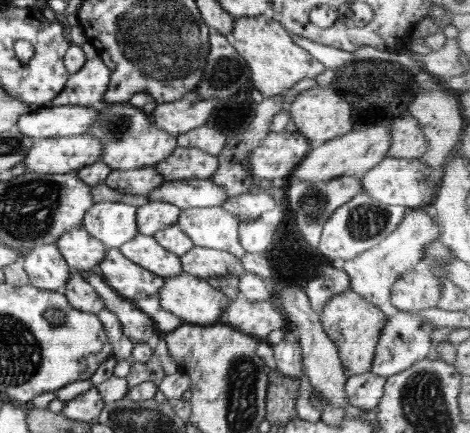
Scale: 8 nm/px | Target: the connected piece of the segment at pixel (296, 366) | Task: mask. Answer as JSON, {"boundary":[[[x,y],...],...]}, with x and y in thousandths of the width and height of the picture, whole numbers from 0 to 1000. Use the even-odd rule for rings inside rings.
{"boundary":[[[613,760],[606,781],[581,797],[587,852],[602,866],[636,873],[647,843],[643,841],[643,811],[630,771]]]}

